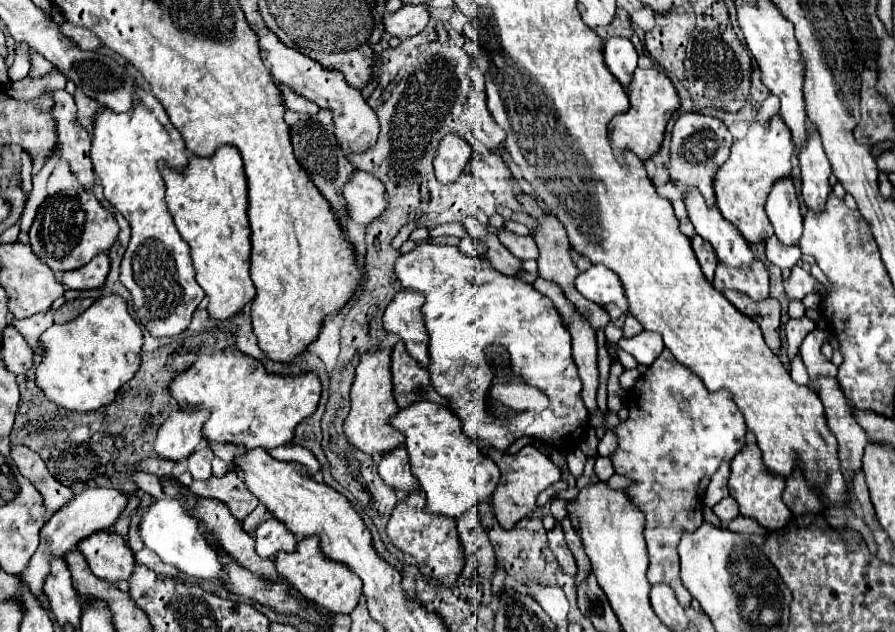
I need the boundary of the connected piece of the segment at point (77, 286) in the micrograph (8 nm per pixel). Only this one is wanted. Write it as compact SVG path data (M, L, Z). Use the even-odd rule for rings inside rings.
M98 254L96 258L92 258L86 266L80 266L80 270L70 270L66 274L56 274L58 282L64 284L64 288L72 288L72 290L92 290L92 288L100 288L108 276L108 268L110 268L110 258L108 254Z

